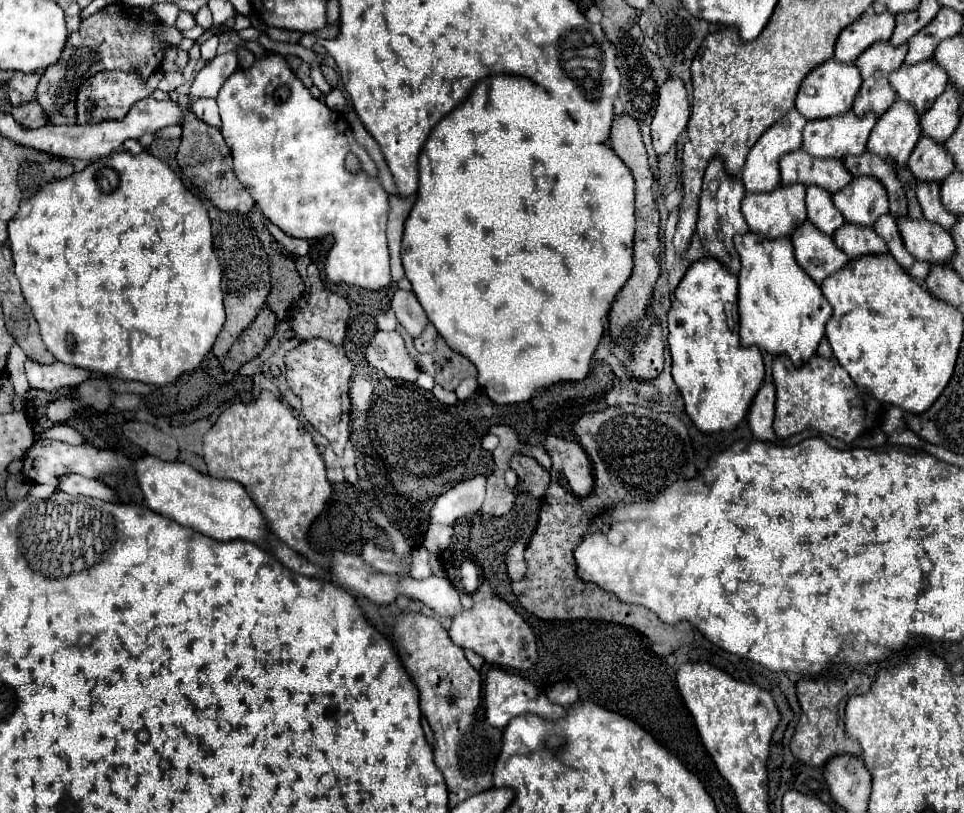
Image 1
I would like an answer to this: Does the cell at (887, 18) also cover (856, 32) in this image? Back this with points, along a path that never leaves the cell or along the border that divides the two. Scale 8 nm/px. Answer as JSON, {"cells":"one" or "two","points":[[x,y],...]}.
{"cells":"one","points":[[869,26]]}

